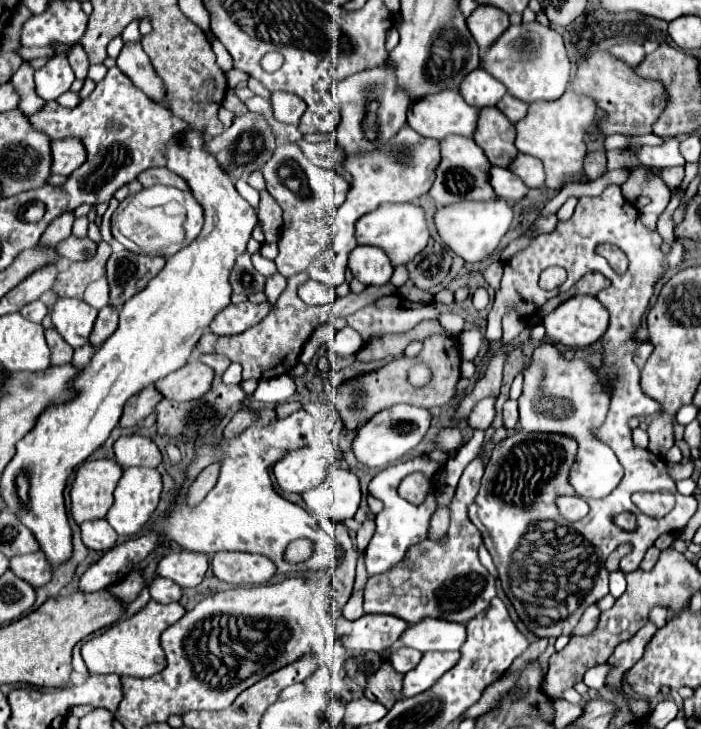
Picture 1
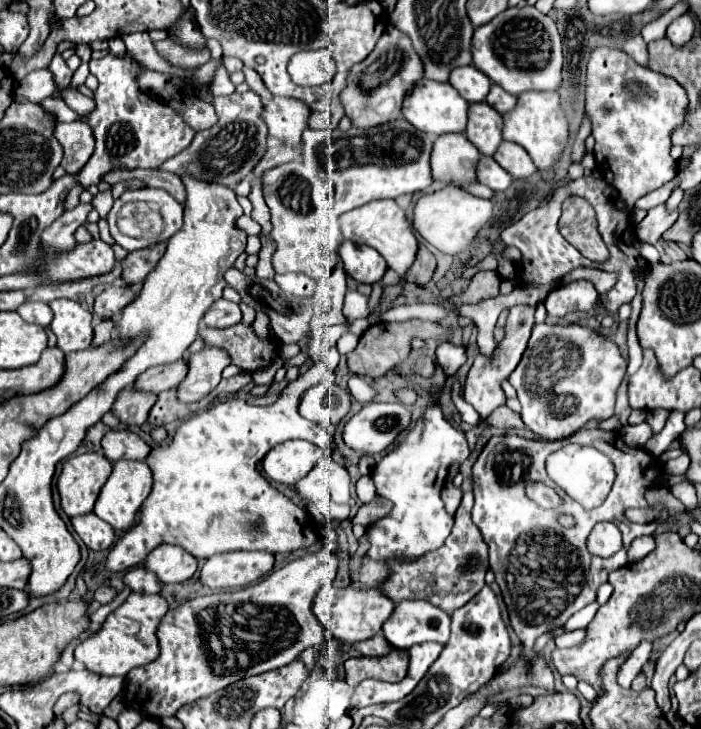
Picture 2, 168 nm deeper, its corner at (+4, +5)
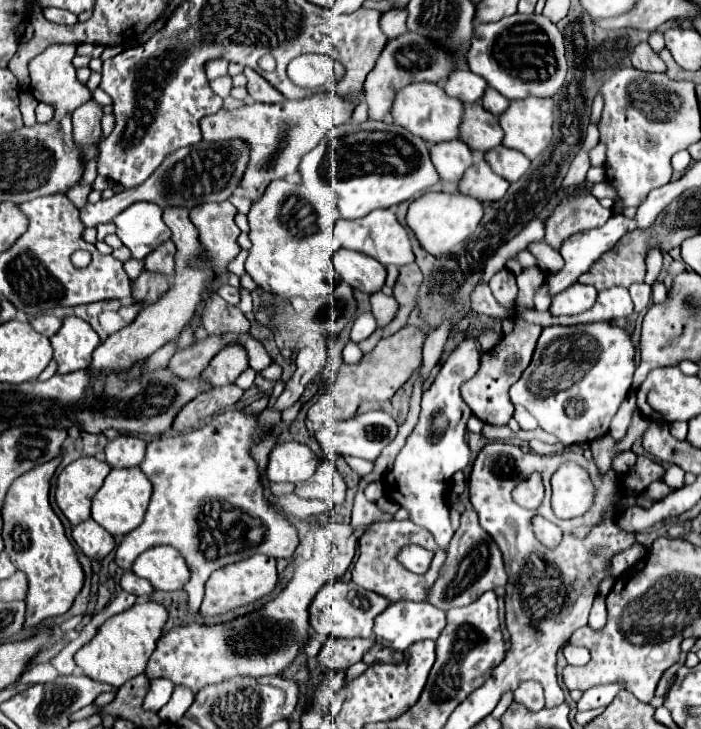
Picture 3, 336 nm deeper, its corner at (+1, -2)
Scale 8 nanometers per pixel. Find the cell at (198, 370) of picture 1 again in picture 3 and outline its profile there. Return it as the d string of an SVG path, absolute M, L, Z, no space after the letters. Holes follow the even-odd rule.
M231 345L221 349L211 363L207 365L207 369L201 373L201 381L207 381L211 387L219 387L219 385L227 385L233 383L239 373L243 373L249 367L247 361L247 353L243 345Z

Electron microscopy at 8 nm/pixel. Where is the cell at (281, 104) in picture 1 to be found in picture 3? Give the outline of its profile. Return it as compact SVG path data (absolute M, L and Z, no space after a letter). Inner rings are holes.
M321 91L301 101L283 101L277 105L253 103L247 105L247 109L239 109L235 113L217 111L215 115L201 119L201 133L205 141L227 141L237 137L251 145L251 161L243 175L241 187L245 189L247 199L257 201L273 179L283 179L297 171L301 157L309 151L311 141L323 139L329 129L349 119L351 105L337 93Z

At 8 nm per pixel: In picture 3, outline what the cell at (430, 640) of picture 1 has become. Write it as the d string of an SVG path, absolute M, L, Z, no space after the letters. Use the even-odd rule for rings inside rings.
M399 601L399 603L391 603L377 619L375 619L375 637L377 643L381 643L383 647L391 647L393 651L407 651L415 641L423 641L423 639L433 639L437 641L439 633L445 627L445 613L425 601L415 603L415 601Z

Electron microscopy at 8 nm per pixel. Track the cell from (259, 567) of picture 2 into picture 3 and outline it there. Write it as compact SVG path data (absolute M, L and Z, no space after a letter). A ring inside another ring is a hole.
M253 555L245 561L225 565L221 569L217 569L205 583L205 599L201 603L201 613L203 615L219 615L219 613L235 609L239 605L253 603L253 601L265 597L267 593L271 593L275 589L275 583L277 583L275 559L271 559L267 555Z

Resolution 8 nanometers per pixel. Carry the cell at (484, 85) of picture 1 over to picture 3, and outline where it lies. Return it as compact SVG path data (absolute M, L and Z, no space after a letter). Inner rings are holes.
M455 71L449 75L449 79L445 83L445 91L449 93L449 97L455 97L463 103L481 101L485 89L487 89L485 79L471 71Z

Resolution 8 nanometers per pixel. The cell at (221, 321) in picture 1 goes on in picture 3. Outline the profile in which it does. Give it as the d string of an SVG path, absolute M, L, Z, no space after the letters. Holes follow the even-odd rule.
M213 295L203 309L203 327L209 335L227 335L247 333L251 323L237 307L225 303L219 295Z

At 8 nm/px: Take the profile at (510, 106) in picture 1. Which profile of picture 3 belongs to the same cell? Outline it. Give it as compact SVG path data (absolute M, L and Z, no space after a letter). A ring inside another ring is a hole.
M487 89L485 91L485 95L483 95L483 99L481 99L481 105L489 111L489 113L493 113L495 117L499 117L501 113L505 113L507 111L507 107L509 107L509 99L507 97L503 97L501 93L497 93L495 89Z

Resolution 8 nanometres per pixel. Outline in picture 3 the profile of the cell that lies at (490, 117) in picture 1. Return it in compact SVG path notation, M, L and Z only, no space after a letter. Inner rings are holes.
M481 103L465 105L465 115L461 123L461 139L469 145L471 151L487 153L489 149L501 145L503 129L495 115L483 109Z

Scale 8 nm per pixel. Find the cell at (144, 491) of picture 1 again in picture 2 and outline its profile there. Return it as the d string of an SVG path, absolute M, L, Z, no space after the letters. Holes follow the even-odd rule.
M136 460L114 462L112 474L106 480L106 484L102 486L100 496L98 496L92 512L98 518L102 518L104 522L108 522L114 530L128 530L136 520L136 512L138 512L140 504L150 494L150 486L152 486L152 472L150 472L146 462L136 462Z

